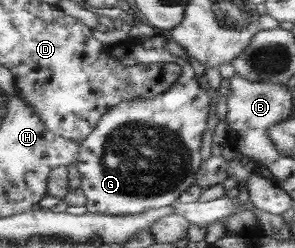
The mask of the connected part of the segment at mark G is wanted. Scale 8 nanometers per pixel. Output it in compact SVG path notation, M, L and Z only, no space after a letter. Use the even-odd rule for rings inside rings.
M154 34L143 39L128 38L110 48L111 57L120 61L124 67L134 65L154 65L158 63L176 63L183 69L180 81L176 81L168 92L156 95L152 99L134 99L124 101L112 107L100 119L97 128L83 141L78 157L78 169L81 173L81 190L87 198L88 212L113 216L144 213L149 209L173 205L179 197L196 184L197 173L202 169L202 139L208 129L210 119L210 97L196 81L192 65L172 55L166 47L164 37Z

